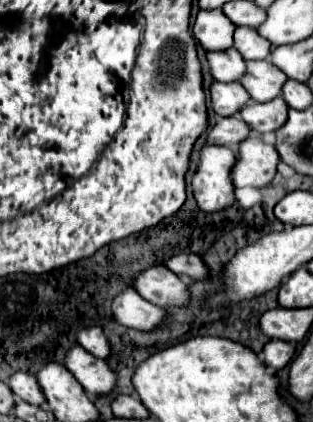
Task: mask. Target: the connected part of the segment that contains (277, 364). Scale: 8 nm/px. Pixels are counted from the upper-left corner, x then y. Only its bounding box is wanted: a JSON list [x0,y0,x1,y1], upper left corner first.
[263,340,295,368]

